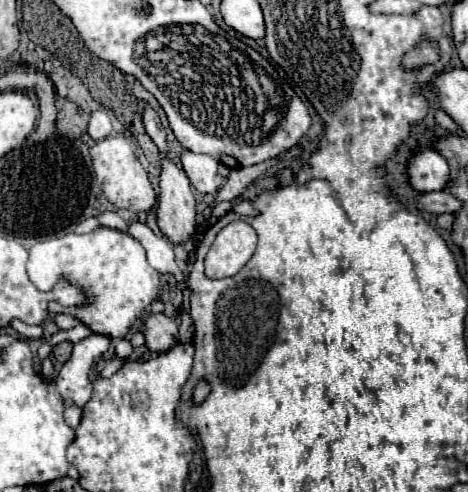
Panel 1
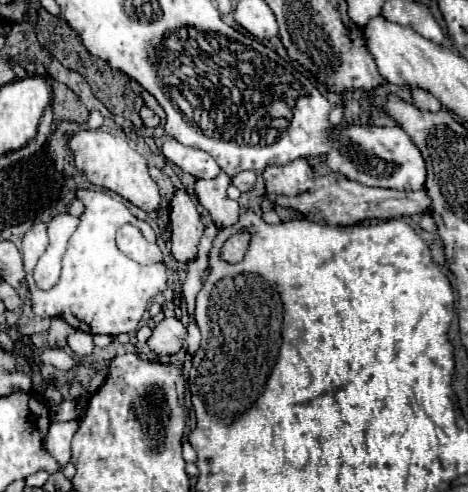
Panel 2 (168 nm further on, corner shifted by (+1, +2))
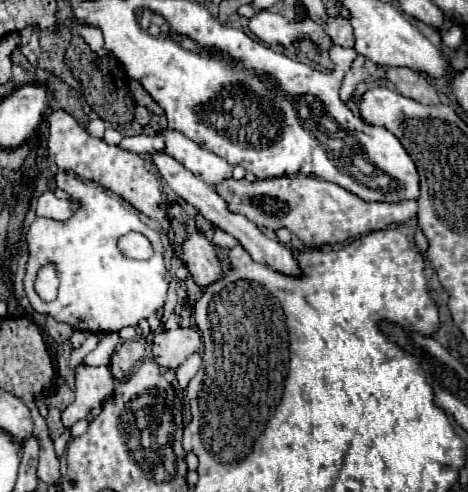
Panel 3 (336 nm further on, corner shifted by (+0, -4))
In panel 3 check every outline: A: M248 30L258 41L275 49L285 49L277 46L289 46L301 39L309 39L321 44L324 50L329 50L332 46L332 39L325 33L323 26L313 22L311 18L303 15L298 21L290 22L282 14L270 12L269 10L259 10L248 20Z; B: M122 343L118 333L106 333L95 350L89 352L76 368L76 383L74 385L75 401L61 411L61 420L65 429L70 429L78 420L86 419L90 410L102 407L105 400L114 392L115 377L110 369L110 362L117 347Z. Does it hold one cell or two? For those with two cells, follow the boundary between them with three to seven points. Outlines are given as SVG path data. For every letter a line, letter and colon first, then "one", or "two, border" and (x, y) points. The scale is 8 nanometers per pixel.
A: one
B: two, border (81, 364), (87, 366), (109, 365)

